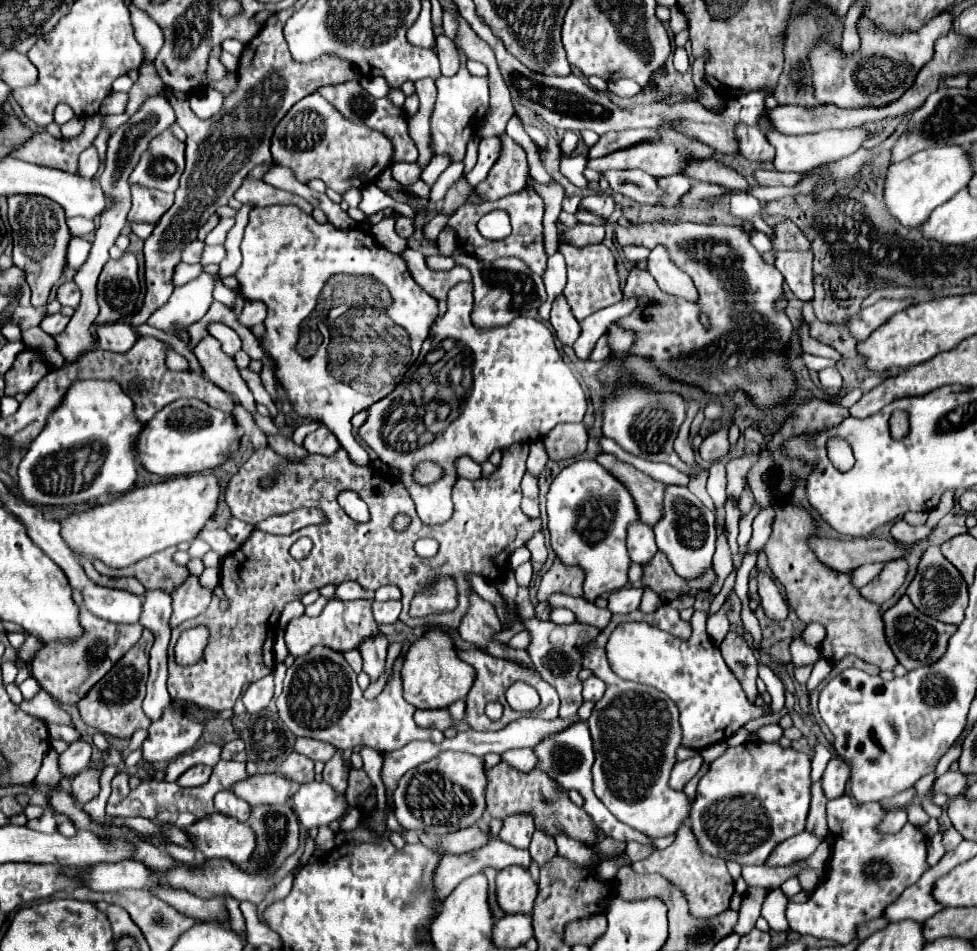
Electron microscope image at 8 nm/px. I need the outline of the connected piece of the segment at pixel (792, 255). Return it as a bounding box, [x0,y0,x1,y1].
[774,250,812,302]

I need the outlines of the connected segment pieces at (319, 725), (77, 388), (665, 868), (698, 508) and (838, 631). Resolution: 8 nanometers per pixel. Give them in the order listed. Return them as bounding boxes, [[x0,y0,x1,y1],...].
[[276,646,444,754],[18,380,144,504],[632,824,728,918],[654,486,716,580],[764,500,898,670]]

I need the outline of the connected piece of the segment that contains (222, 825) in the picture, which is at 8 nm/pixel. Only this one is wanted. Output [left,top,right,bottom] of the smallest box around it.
[186,812,256,866]

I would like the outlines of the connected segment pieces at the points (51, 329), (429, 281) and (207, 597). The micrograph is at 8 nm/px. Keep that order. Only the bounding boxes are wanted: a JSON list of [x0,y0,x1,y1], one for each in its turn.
[[40,312,68,336],[402,248,472,300],[172,576,212,626]]

